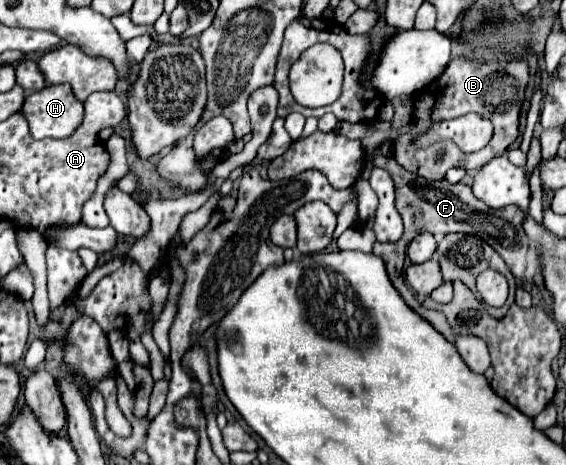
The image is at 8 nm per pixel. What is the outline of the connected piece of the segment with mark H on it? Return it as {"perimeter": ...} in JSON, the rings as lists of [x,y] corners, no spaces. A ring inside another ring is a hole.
{"perimeter":[[[48,85],[38,93],[28,93],[22,115],[34,139],[66,139],[82,123],[84,105],[72,95],[72,87]]]}

